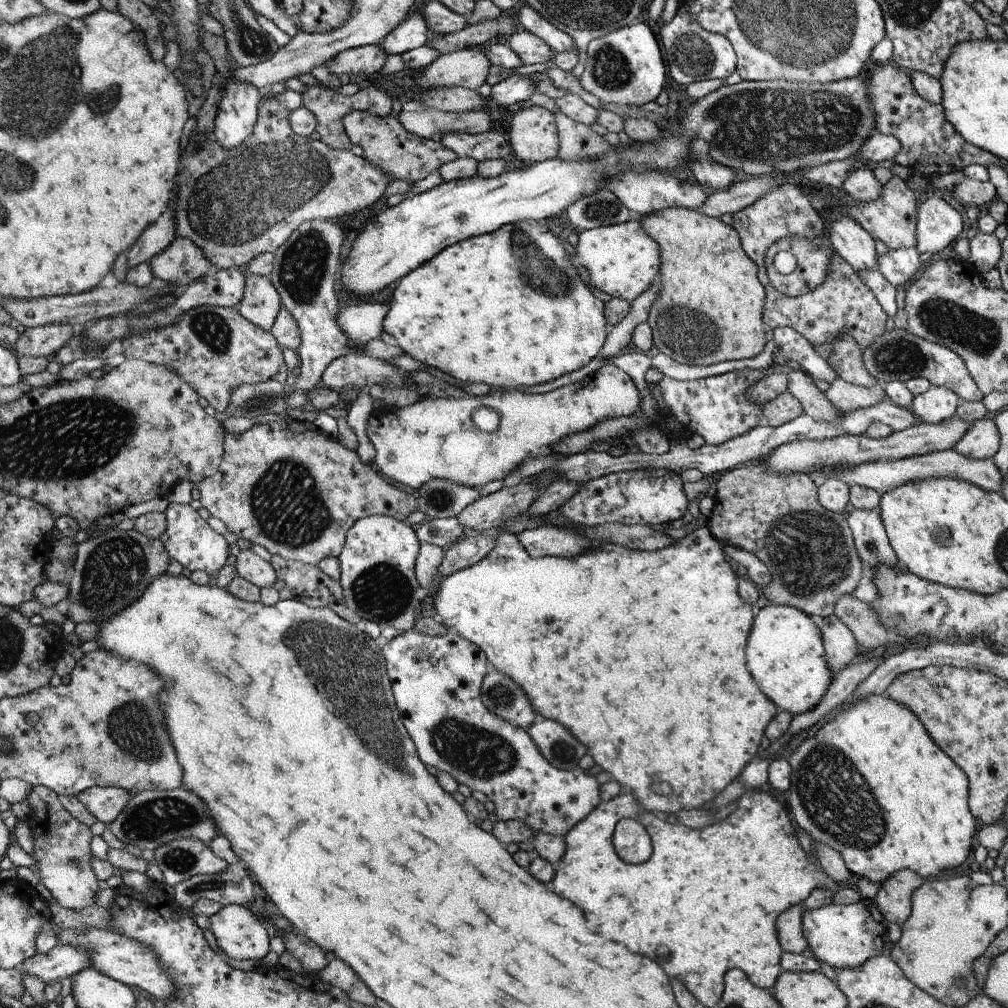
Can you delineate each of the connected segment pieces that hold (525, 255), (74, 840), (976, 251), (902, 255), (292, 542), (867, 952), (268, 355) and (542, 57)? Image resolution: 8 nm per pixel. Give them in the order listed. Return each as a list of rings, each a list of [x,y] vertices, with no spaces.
[[[526,221],[510,223],[498,228],[491,233],[484,233],[478,236],[458,241],[448,248],[442,249],[442,252],[421,264],[417,269],[409,272],[404,278],[400,279],[400,284],[396,286],[390,299],[389,309],[383,320],[383,332],[385,336],[394,342],[406,355],[414,360],[420,360],[422,364],[434,366],[442,370],[445,374],[458,378],[458,382],[484,384],[487,390],[515,390],[520,386],[534,386],[534,384],[544,384],[550,382],[568,372],[578,370],[588,364],[594,357],[600,356],[600,351],[604,346],[609,328],[604,316],[604,296],[598,294],[587,282],[584,272],[581,268],[576,268],[570,264],[570,274],[566,270],[560,270],[550,258],[546,258],[540,252],[540,246],[528,240],[526,230]]]
[[[44,785],[33,786],[25,798],[31,810],[26,821],[34,842],[33,858],[39,868],[39,882],[48,888],[58,904],[78,910],[95,905],[94,895],[100,891],[99,880],[94,876],[90,865],[92,832],[89,826],[84,826],[72,815],[58,797],[57,793]]]
[[[980,231],[970,240],[968,261],[975,266],[976,273],[982,274],[996,268],[1001,254],[1001,243],[994,233]]]
[[[916,247],[888,249],[884,255],[877,256],[879,271],[895,287],[909,284],[908,282],[918,274],[918,268],[922,266]]]
[[[280,420],[271,423],[253,424],[247,431],[241,432],[240,436],[234,436],[232,433],[226,433],[225,458],[216,475],[209,476],[200,483],[196,484],[200,490],[200,502],[212,516],[220,518],[227,526],[228,531],[234,532],[239,538],[244,538],[252,542],[252,544],[260,544],[264,546],[270,554],[279,554],[282,558],[302,561],[306,564],[317,565],[326,557],[337,557],[341,554],[342,547],[345,545],[346,533],[350,527],[362,517],[368,515],[388,515],[398,520],[407,522],[407,517],[411,512],[417,510],[417,500],[412,494],[400,490],[396,486],[390,485],[382,476],[376,474],[370,466],[362,464],[356,451],[348,450],[340,441],[334,437],[327,437],[308,423],[297,420]]]
[[[862,899],[849,905],[826,904],[803,912],[803,933],[809,944],[809,953],[835,969],[859,967],[869,958],[882,955],[886,941],[889,940],[887,925],[888,922],[875,901],[869,899]]]
[[[199,306],[183,313],[180,320],[173,325],[152,329],[138,336],[134,332],[122,340],[126,359],[142,359],[151,363],[171,366],[187,383],[190,383],[202,398],[208,400],[217,413],[222,412],[231,397],[231,392],[241,384],[256,384],[269,380],[282,383],[290,381],[290,370],[284,364],[284,356],[276,337],[241,315],[238,307]]]
[[[526,29],[514,32],[506,41],[510,48],[518,53],[523,64],[551,63],[554,58],[554,52],[551,50],[550,45]]]

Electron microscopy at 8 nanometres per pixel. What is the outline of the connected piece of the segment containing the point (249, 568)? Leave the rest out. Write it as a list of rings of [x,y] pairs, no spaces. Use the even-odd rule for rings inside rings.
[[[252,549],[241,550],[238,553],[235,567],[238,575],[255,584],[259,589],[273,587],[278,580],[270,562],[262,559]]]

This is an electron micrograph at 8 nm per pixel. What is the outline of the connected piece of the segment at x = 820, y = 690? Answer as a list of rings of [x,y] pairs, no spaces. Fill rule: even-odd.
[[[773,604],[757,612],[746,646],[746,668],[778,710],[791,712],[792,716],[806,712],[818,704],[834,680],[833,672],[827,667],[821,629],[805,612],[790,605]]]

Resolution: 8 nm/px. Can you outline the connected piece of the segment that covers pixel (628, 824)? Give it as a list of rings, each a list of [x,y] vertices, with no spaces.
[[[622,818],[614,827],[616,854],[630,864],[646,862],[652,856],[653,844],[645,825],[636,818]]]

